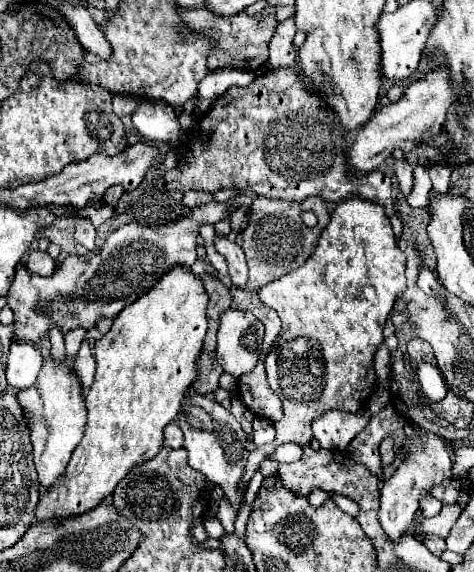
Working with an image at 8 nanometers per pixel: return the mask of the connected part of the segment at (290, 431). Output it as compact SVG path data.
M349 197L337 205L331 213L331 221L321 233L315 253L299 269L275 279L273 283L259 289L259 297L267 307L273 307L283 323L279 337L271 353L265 359L269 387L283 401L283 421L275 423L275 441L250 452L241 480L241 489L246 489L249 480L265 455L271 455L283 443L295 441L299 445L309 445L311 441L311 421L323 415L327 409L355 411L363 409L367 399L375 389L375 369L373 357L383 341L383 327L395 299L405 291L405 257L397 247L395 235L391 231L389 217L383 205L367 199Z

